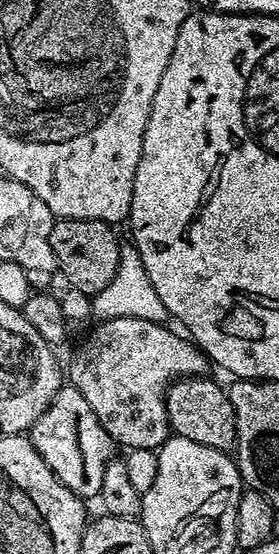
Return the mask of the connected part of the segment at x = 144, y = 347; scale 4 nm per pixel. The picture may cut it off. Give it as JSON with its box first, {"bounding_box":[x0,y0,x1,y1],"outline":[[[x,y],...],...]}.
{"bounding_box":[67,317,210,450],"outline":[[[116,317],[96,326],[67,367],[69,383],[85,396],[113,443],[126,450],[159,449],[172,434],[165,406],[168,388],[178,378],[203,377],[210,368],[206,353],[159,322]]]}

